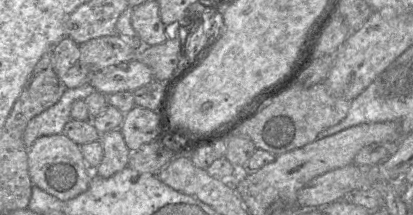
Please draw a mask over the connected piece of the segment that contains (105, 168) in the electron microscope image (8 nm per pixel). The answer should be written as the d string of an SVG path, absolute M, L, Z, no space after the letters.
M119 129L100 135L103 146L103 159L92 172L101 178L109 178L128 166L130 150L126 146Z

